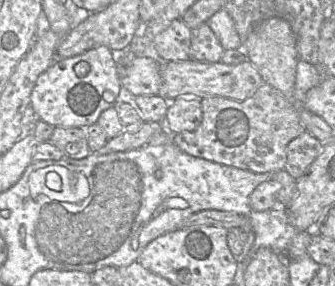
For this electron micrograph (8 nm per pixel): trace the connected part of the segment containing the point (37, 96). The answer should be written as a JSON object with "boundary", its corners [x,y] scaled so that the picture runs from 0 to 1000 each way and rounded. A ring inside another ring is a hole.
{"boundary":[[[316,161],[275,168],[245,189],[170,206],[110,276],[93,322],[90,371],[119,413],[158,444],[260,448],[290,430],[299,399],[328,374],[352,374],[367,353],[391,353],[397,336],[376,325],[355,276],[352,192]],[[260,217],[269,248],[233,269],[221,234]]]}

